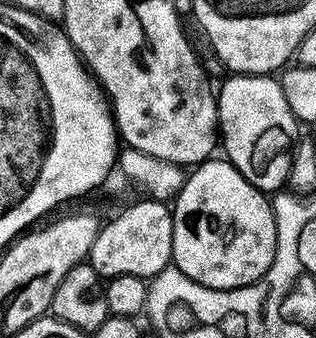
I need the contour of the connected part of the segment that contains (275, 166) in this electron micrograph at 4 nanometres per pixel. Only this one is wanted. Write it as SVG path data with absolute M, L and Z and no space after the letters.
M232 75L217 94L222 149L251 185L265 195L281 192L292 173L288 151L298 135L300 123L286 100L281 82L273 76Z

